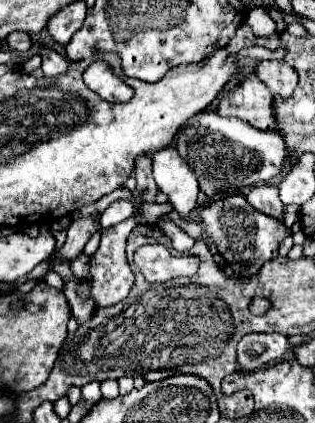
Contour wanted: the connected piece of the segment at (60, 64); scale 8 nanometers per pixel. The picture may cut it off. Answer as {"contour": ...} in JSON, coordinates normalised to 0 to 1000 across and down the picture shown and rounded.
{"contour":[[[124,106],[124,130],[130,130],[130,144],[137,144],[130,163],[149,182],[181,182],[181,177],[206,173],[213,158],[219,158],[213,139],[149,106]]]}

